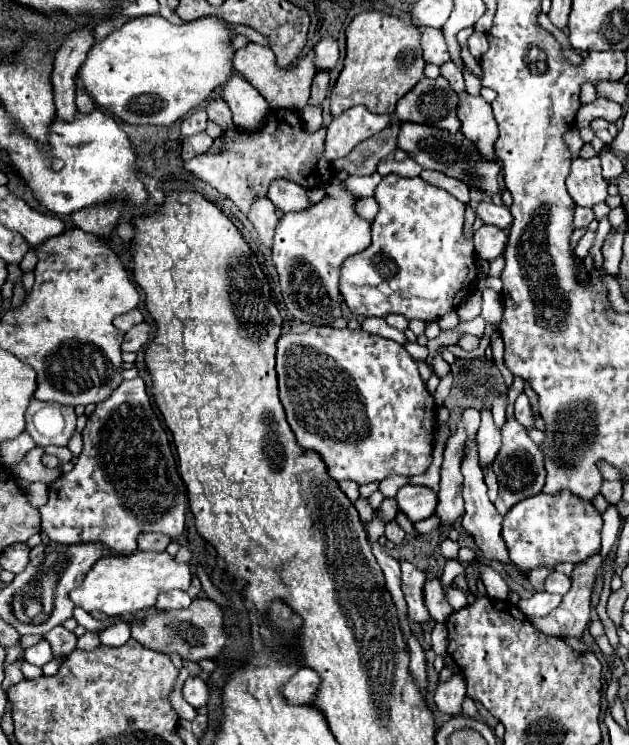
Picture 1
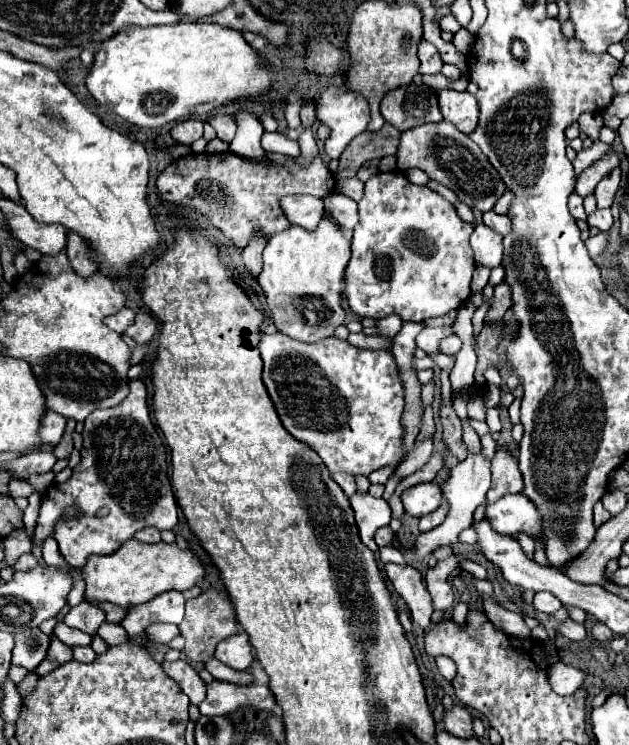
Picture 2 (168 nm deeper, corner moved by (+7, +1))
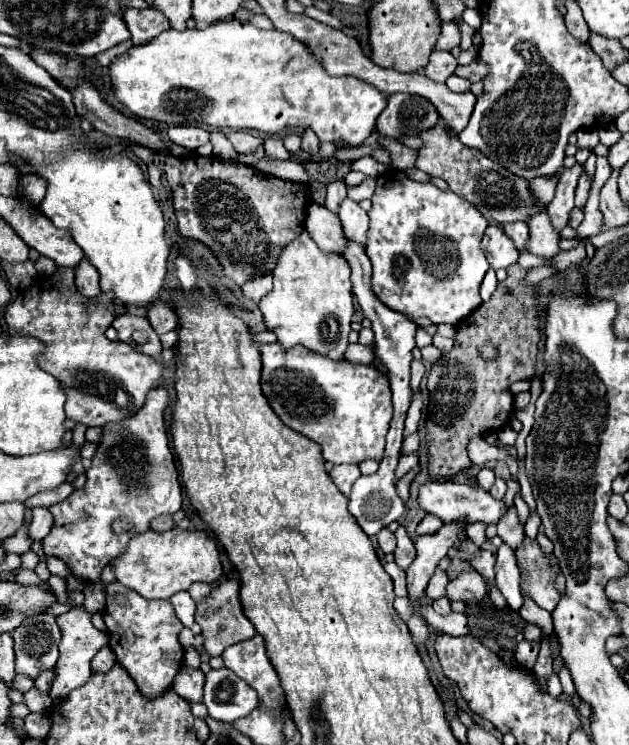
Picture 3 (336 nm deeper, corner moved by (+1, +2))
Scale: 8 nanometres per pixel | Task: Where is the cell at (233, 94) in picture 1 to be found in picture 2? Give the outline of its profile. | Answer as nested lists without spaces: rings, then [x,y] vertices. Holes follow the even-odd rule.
[[[249,113],[237,115],[237,135],[229,143],[229,151],[243,157],[243,159],[257,159],[267,161],[267,151],[261,147],[259,139],[263,135],[263,125]]]

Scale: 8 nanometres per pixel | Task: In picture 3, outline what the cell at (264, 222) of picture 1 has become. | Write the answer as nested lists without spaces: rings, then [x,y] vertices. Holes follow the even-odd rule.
[[[261,274],[259,278],[251,278],[247,280],[241,288],[243,288],[243,294],[249,296],[253,302],[259,302],[261,296],[265,296],[273,286],[273,276],[271,274]]]

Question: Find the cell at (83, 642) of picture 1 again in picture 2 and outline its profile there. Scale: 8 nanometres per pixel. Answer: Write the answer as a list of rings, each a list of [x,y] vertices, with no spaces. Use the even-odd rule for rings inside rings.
[[[75,647],[73,649],[73,659],[75,661],[81,661],[81,663],[93,663],[95,659],[95,651],[91,647]]]

